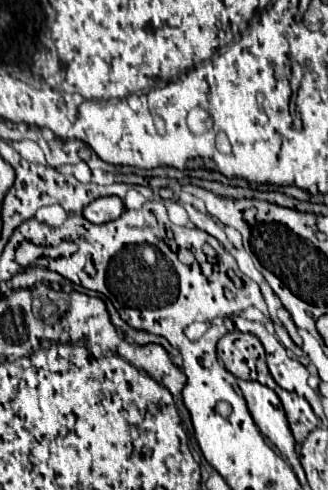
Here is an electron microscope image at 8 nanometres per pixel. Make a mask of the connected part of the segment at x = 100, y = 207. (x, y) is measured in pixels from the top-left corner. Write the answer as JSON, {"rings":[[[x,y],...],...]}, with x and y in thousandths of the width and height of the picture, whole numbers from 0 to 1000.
{"rings":[[[302,402],[253,427],[253,439],[277,455],[351,451],[375,435],[375,410],[363,402]]]}

